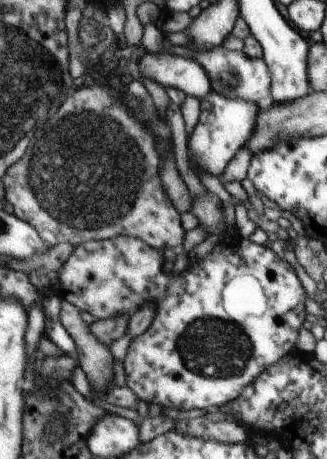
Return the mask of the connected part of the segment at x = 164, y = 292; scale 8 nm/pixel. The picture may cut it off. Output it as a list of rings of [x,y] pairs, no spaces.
[[[114,237],[108,240],[91,240],[86,244],[76,246],[72,255],[63,267],[60,269],[58,281],[58,293],[67,303],[74,305],[81,313],[86,312],[97,319],[114,318],[119,314],[132,315],[138,310],[142,304],[147,302],[155,303],[155,317],[152,324],[142,333],[131,341],[126,359],[124,359],[123,367],[126,373],[127,387],[136,394],[136,396],[144,400],[147,404],[158,404],[163,408],[177,409],[189,411],[191,409],[208,409],[208,407],[221,407],[224,404],[235,401],[246,386],[251,385],[263,372],[274,367],[278,361],[282,360],[288,353],[295,351],[298,339],[298,330],[308,317],[305,311],[306,293],[301,282],[299,281],[294,269],[283,258],[278,257],[274,251],[267,245],[256,245],[248,238],[238,239],[238,245],[234,248],[224,246],[220,243],[208,253],[207,257],[198,263],[193,269],[187,267],[184,272],[179,275],[170,273],[166,275],[160,273],[159,268],[164,265],[164,257],[162,252],[149,247],[137,238]]]

